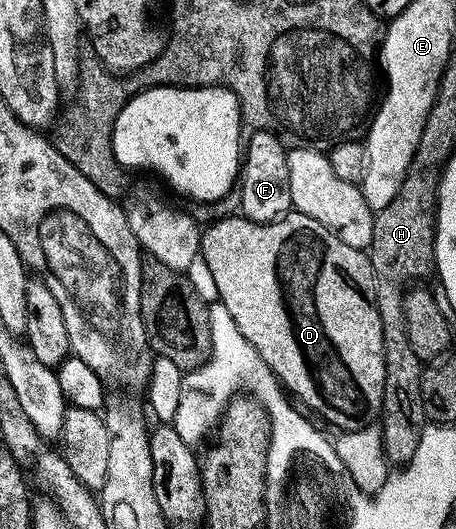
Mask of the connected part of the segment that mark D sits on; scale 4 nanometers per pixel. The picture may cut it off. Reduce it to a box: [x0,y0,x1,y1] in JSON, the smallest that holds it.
[200,212,385,431]

